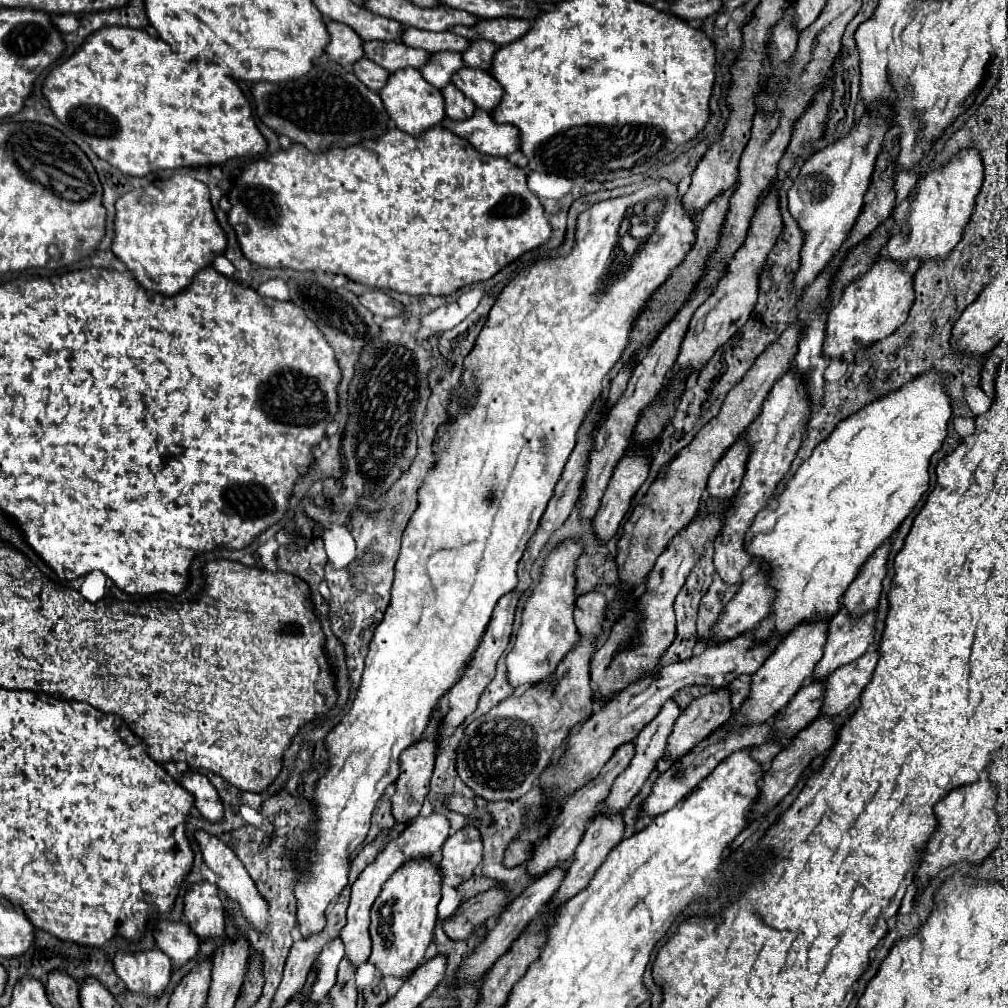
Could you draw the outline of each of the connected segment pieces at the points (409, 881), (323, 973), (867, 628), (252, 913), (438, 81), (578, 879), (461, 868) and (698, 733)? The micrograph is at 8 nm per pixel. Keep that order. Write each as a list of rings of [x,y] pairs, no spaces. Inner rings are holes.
[[[431,857],[411,859],[401,865],[383,885],[379,897],[371,907],[371,939],[373,951],[369,961],[381,975],[409,977],[419,959],[423,959],[429,943],[433,941],[433,929],[437,923],[437,903],[441,899],[441,869]]]
[[[333,939],[323,947],[321,955],[317,957],[317,983],[313,985],[313,991],[309,995],[313,1001],[323,999],[331,991],[337,977],[337,965],[343,959],[343,955],[345,949],[339,939]]]
[[[843,609],[829,621],[829,635],[823,649],[823,657],[817,661],[811,679],[825,681],[839,667],[859,659],[873,643],[875,611],[859,619],[851,619]]]
[[[195,831],[195,841],[197,841],[199,849],[201,849],[201,855],[203,855],[205,865],[217,875],[217,887],[219,887],[221,891],[225,891],[229,899],[237,901],[237,903],[241,905],[245,917],[253,923],[255,929],[261,931],[261,927],[265,927],[265,919],[267,919],[267,903],[265,903],[265,899],[261,899],[259,891],[253,887],[253,879],[251,879],[249,873],[245,871],[243,863],[241,863],[241,861],[237,859],[237,855],[235,855],[219,837],[215,837],[215,835],[209,835],[209,833],[205,833],[205,831]]]
[[[439,51],[431,53],[429,61],[419,69],[421,75],[425,75],[425,81],[435,85],[437,89],[451,83],[451,77],[461,67],[461,53],[455,51]]]
[[[619,813],[617,815],[609,815],[609,817],[597,817],[597,819],[593,819],[587,825],[587,829],[585,829],[585,833],[581,837],[581,843],[579,843],[579,847],[575,851],[575,857],[573,857],[573,861],[569,863],[569,867],[565,871],[565,877],[561,881],[561,887],[557,889],[557,893],[547,903],[547,907],[551,911],[557,909],[557,907],[561,907],[565,901],[569,901],[573,895],[577,895],[579,891],[583,891],[589,885],[589,881],[595,875],[597,867],[607,859],[607,855],[615,847],[615,843],[623,839],[623,829],[625,827],[623,827],[623,821],[621,821],[621,815]]]
[[[465,827],[453,833],[443,845],[443,883],[449,887],[459,887],[473,877],[477,865],[483,857],[483,843],[475,827]]]
[[[721,689],[713,695],[703,695],[695,699],[675,721],[673,731],[667,739],[667,751],[663,759],[677,763],[687,755],[697,743],[701,743],[709,733],[719,729],[731,717],[729,691]]]

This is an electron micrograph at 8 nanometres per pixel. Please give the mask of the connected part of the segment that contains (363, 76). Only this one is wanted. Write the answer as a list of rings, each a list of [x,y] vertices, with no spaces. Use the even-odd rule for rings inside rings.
[[[365,57],[353,63],[353,73],[371,91],[379,91],[383,87],[385,79],[389,77],[389,73],[383,67],[377,67],[377,63],[369,63],[369,59],[365,59]]]

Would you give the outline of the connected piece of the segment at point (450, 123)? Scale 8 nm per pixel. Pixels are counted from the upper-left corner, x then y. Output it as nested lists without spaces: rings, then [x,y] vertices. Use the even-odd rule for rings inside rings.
[[[475,109],[475,113],[463,121],[443,119],[441,125],[457,137],[469,141],[473,149],[477,149],[483,155],[507,157],[509,153],[517,151],[519,131],[509,125],[493,123],[491,115],[483,109]]]

